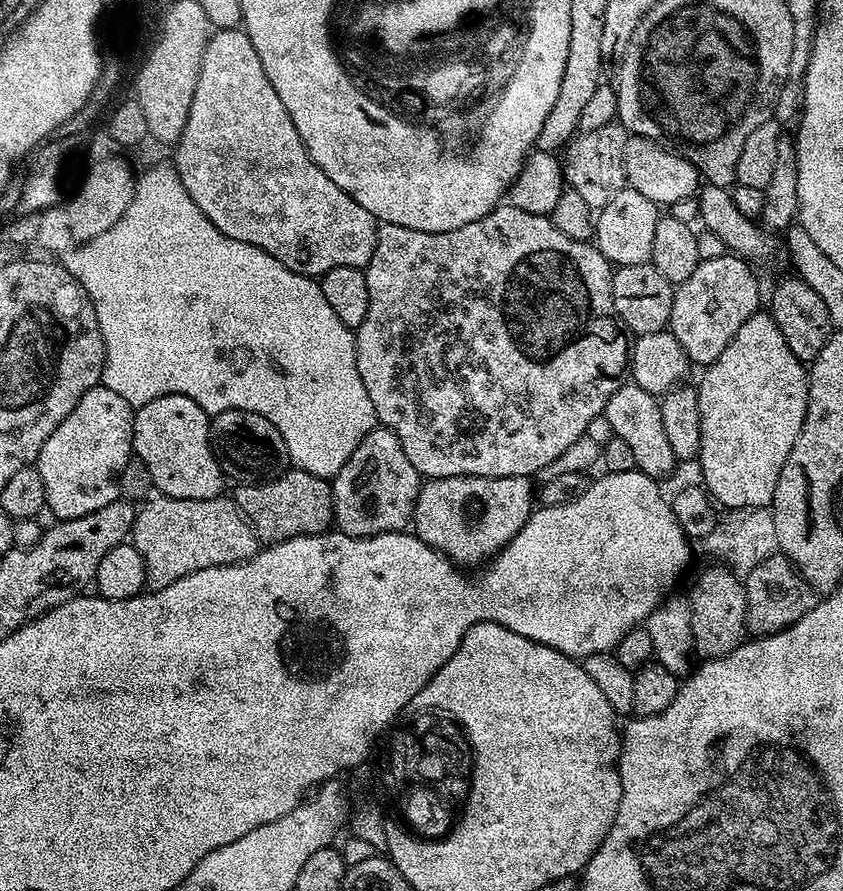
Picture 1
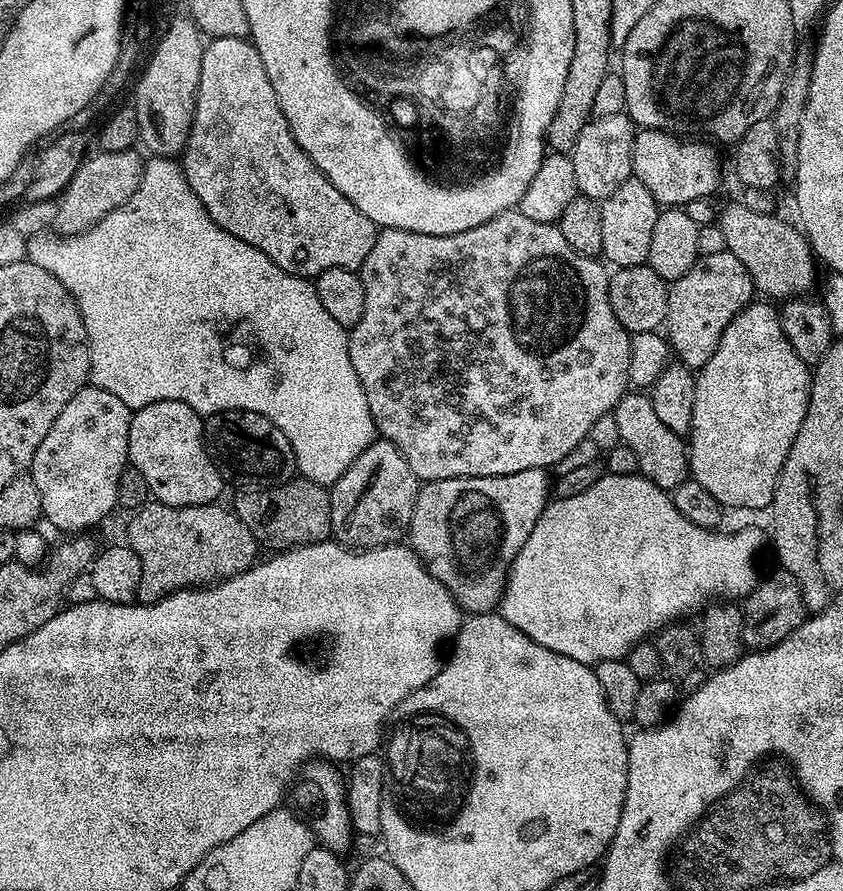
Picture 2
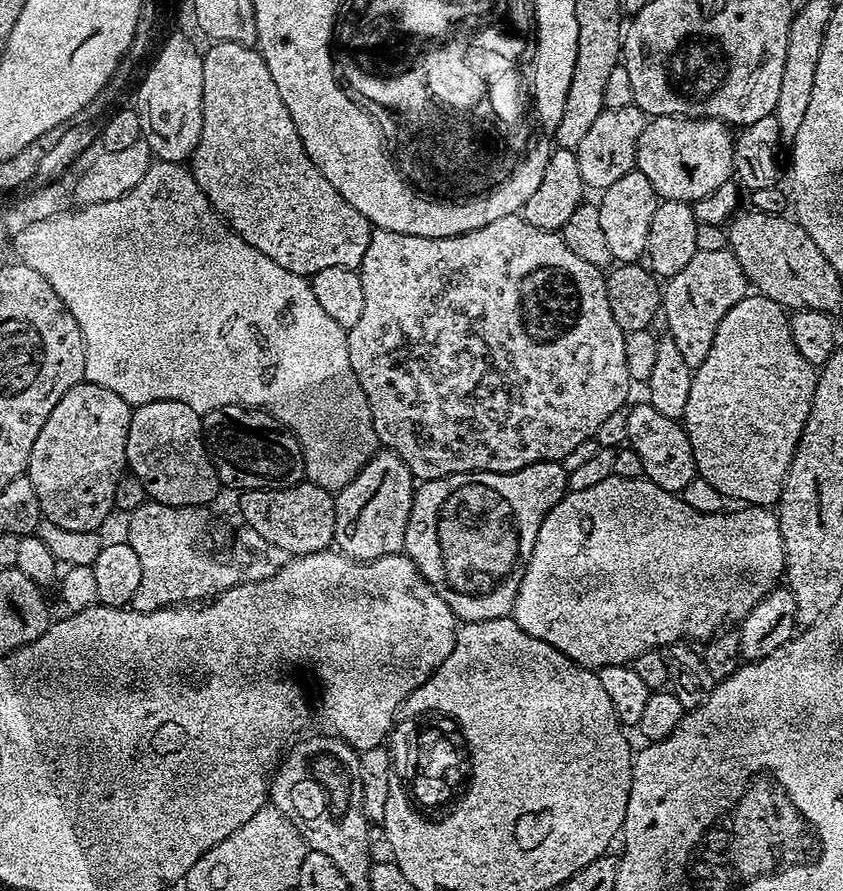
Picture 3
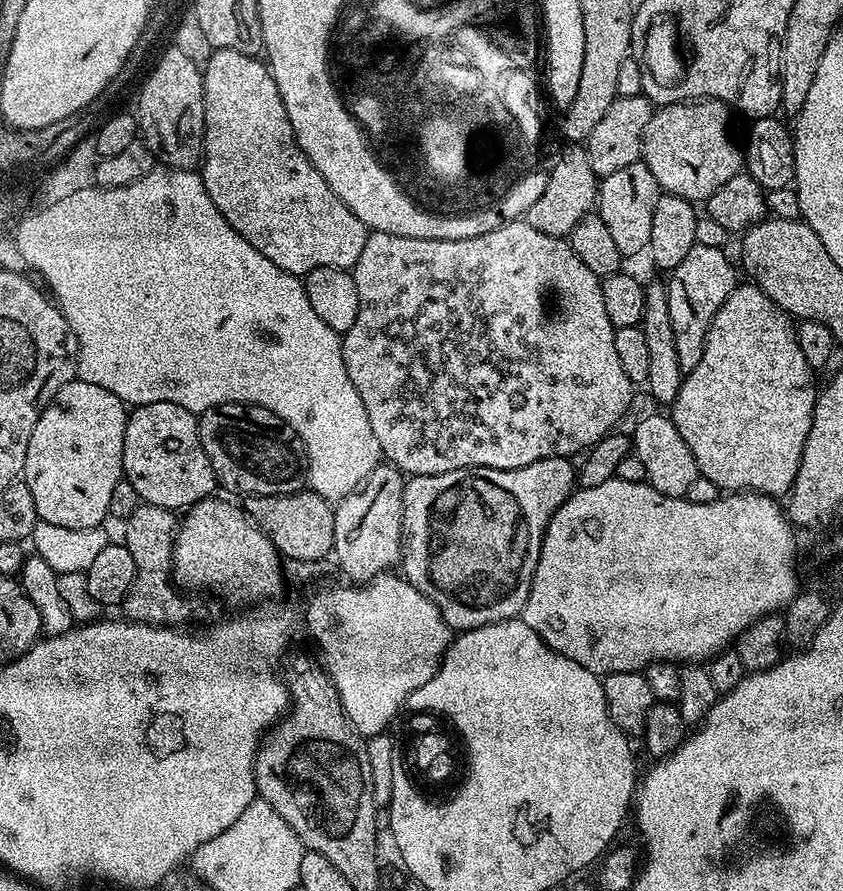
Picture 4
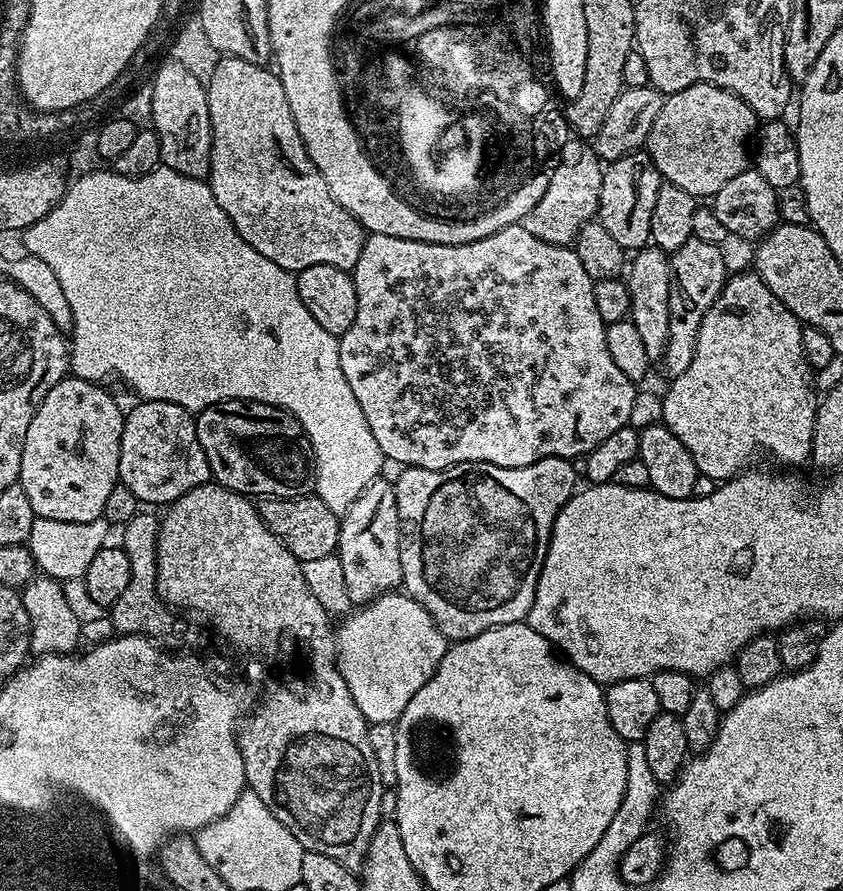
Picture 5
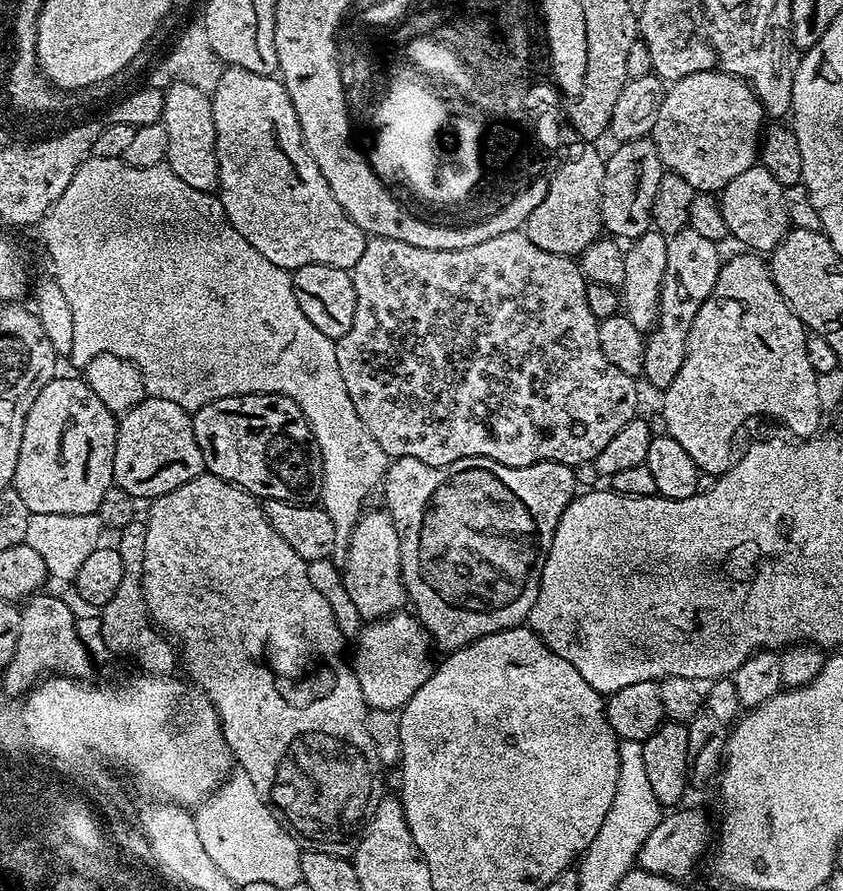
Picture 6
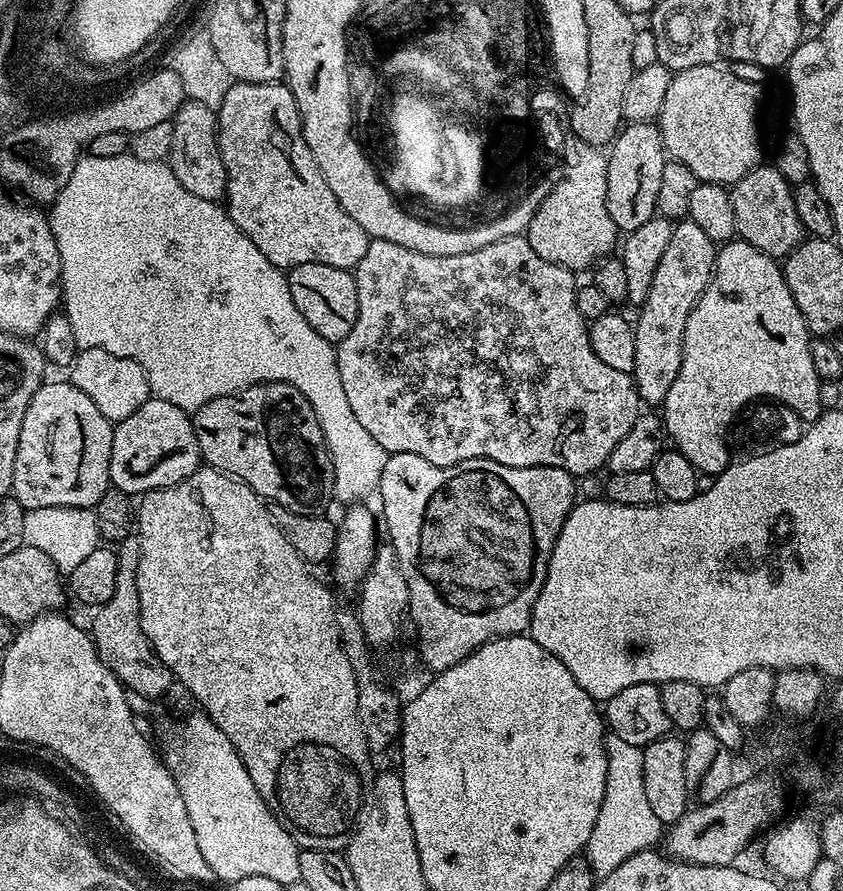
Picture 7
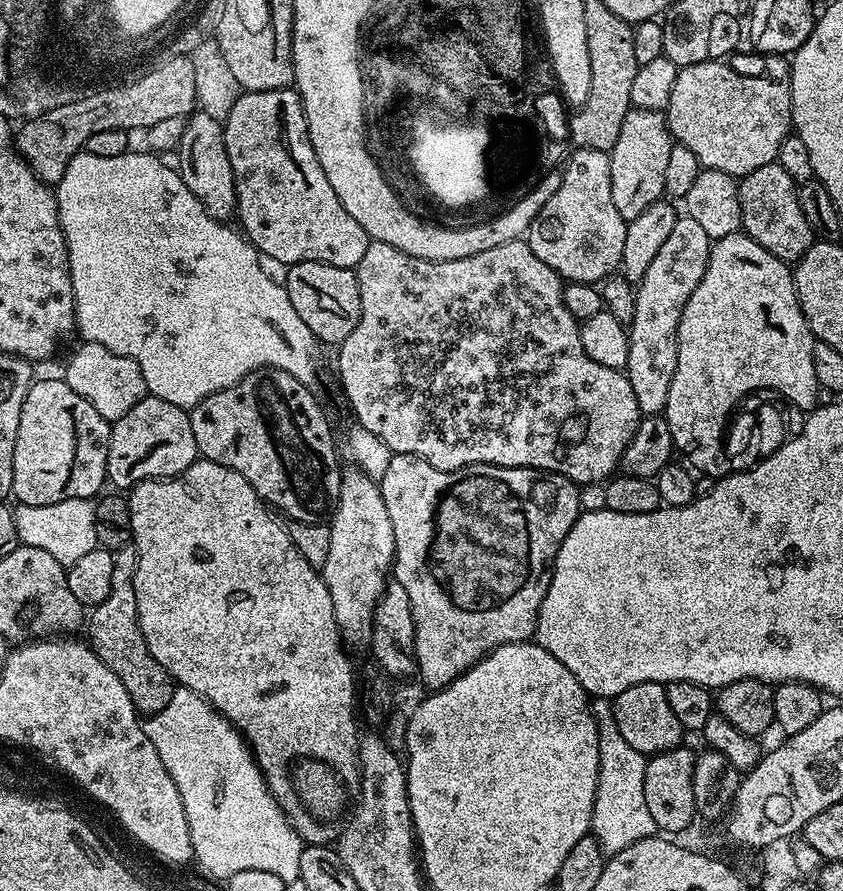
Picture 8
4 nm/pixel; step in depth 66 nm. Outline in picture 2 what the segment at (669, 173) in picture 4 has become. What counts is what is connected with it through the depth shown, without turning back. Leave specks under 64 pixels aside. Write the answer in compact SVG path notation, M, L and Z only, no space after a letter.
M642 128L637 131L632 147L632 176L654 194L657 204L683 206L694 202L694 198L713 195L720 180L720 160L715 150L708 142L689 142L671 132Z

